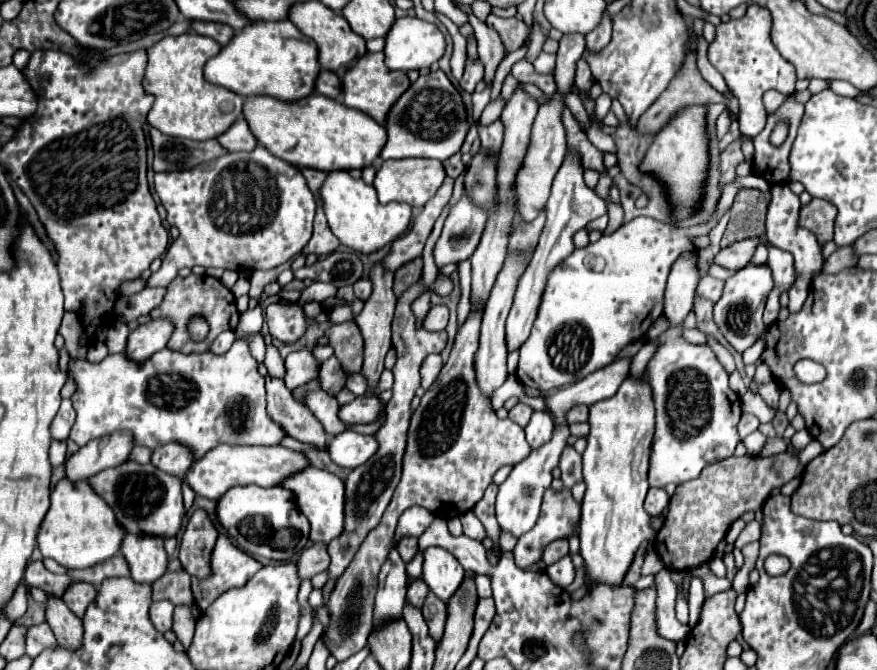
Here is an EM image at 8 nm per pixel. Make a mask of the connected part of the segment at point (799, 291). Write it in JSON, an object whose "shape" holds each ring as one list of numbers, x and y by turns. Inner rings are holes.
{"shape":[[778,184,772,186,772,202,768,208,768,216,766,216,766,240,772,246,778,246,782,250,788,250,794,254,794,268,796,268,796,282,792,284,790,292,790,312,798,312,800,306,804,304,804,298,808,296,810,284,812,284,812,276,816,272,822,272,824,266,824,256,822,256,822,246,816,240,816,236,810,234,810,230,798,226,798,214,800,214,800,198,788,188,788,184]]}

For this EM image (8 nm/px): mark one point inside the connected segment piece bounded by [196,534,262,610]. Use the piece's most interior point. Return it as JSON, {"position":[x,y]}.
{"position":[231,568]}

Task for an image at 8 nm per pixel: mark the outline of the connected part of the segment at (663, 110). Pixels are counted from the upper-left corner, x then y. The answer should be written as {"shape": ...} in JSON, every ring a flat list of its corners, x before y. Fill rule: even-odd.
{"shape":[[688,54,688,58,684,60,682,68,678,70,678,74,672,78,672,82,668,84,668,88,658,96,658,100,640,116,638,120,638,132,640,134,656,134,680,108,684,106,690,106,690,104,712,104,723,103,735,114,736,120,739,116,739,103,738,100,733,97,732,99,725,99,724,96,720,96,716,90,712,90,712,86,700,76,698,68,696,68,696,56,694,54]]}

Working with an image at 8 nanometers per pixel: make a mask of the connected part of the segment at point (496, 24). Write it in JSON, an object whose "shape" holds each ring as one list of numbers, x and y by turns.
{"shape":[[494,14,488,16,488,26,494,28,500,34,500,40,504,44,506,52,514,52,522,48,530,36,530,26,526,26,518,18,496,18]]}

